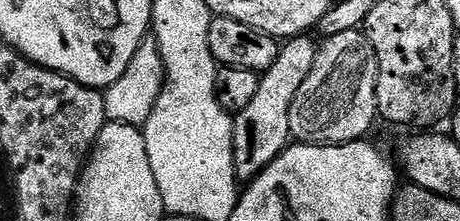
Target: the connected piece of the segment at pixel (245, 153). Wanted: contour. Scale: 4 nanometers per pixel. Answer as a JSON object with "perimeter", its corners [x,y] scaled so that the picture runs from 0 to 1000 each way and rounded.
{"perimeter":[[[650,163],[628,176],[607,222],[604,267],[580,312],[567,321],[565,398],[557,398],[557,434],[509,543],[509,765],[526,814],[550,814],[570,769],[613,701],[633,656],[630,493],[643,416],[652,416],[652,380],[670,362],[670,326],[678,326],[678,290],[691,249],[693,195],[674,163]]]}

